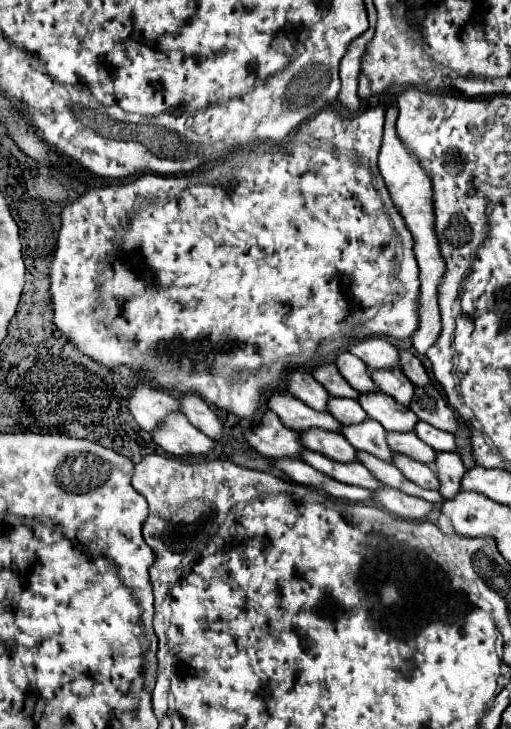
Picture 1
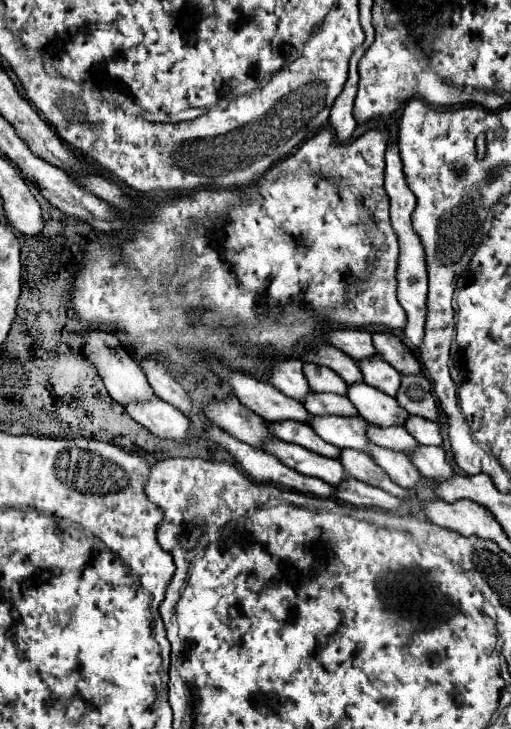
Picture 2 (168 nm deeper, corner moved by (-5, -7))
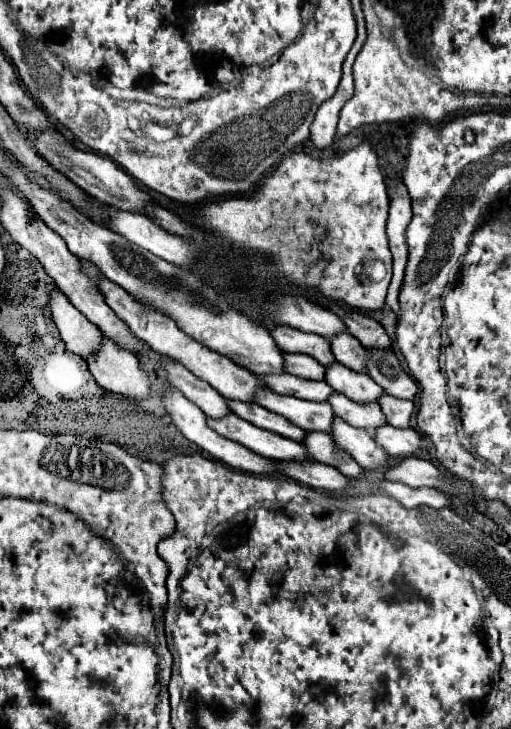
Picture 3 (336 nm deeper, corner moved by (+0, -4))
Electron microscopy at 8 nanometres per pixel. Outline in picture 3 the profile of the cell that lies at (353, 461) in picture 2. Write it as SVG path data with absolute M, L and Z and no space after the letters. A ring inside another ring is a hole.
M307 432L307 440L303 440L303 446L309 448L309 456L315 462L333 466L349 478L359 478L365 474L365 470L325 432Z

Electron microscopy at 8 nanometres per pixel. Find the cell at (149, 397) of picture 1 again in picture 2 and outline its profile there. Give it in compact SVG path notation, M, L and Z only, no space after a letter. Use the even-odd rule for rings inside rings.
M88 331L86 333L86 341L82 345L82 353L96 367L96 371L102 377L110 397L116 399L118 403L126 405L130 401L144 401L144 399L150 399L154 395L152 387L146 381L146 375L140 369L140 365L120 345L120 341L118 341L118 337L114 333L108 333L108 331Z

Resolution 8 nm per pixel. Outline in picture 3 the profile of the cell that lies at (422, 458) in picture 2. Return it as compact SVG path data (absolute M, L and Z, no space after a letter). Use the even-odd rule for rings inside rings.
M387 424L387 428L375 430L375 440L387 448L391 458L407 458L425 450L425 440L413 428L393 428Z

